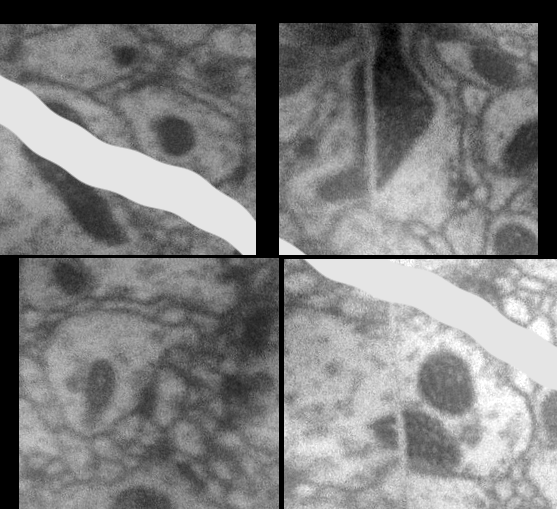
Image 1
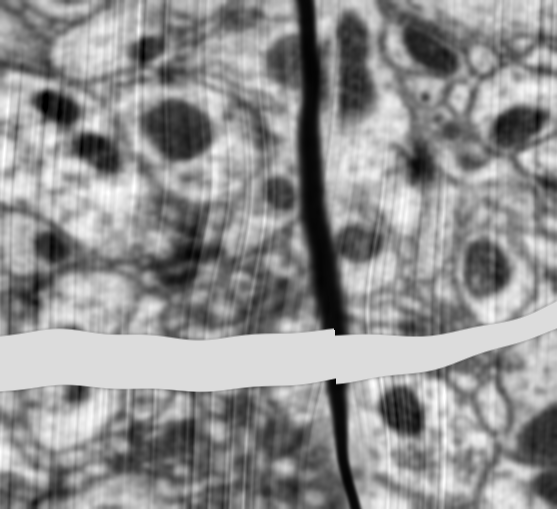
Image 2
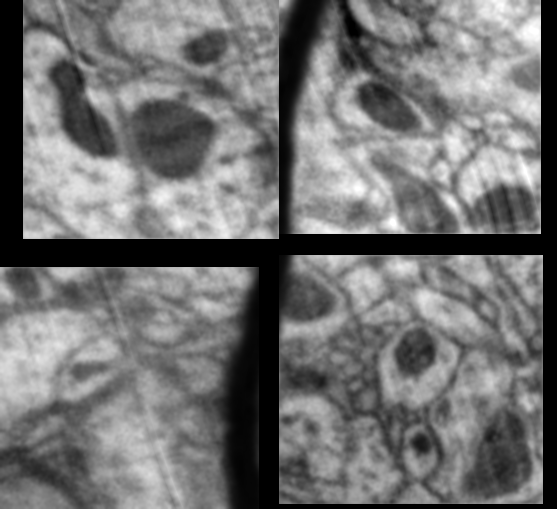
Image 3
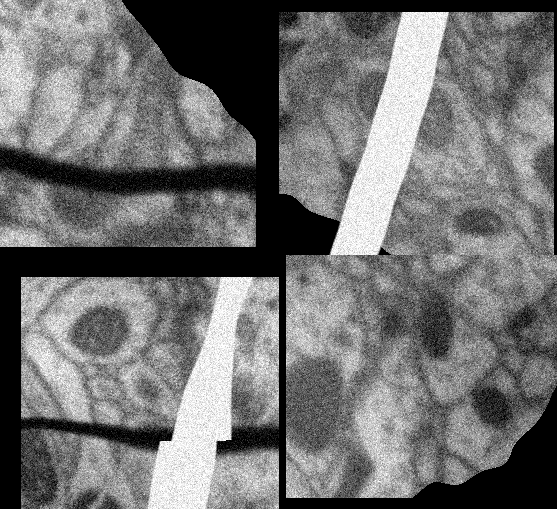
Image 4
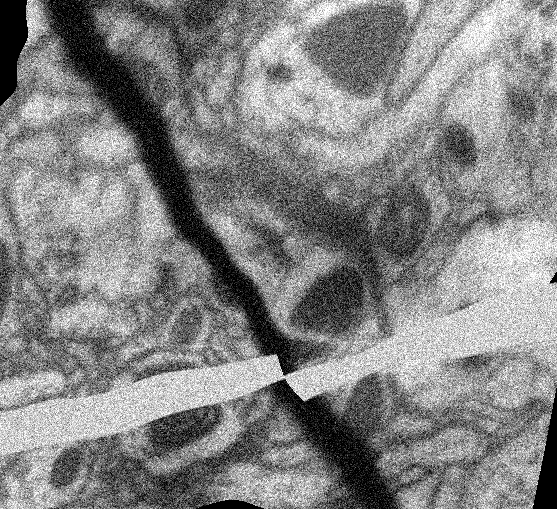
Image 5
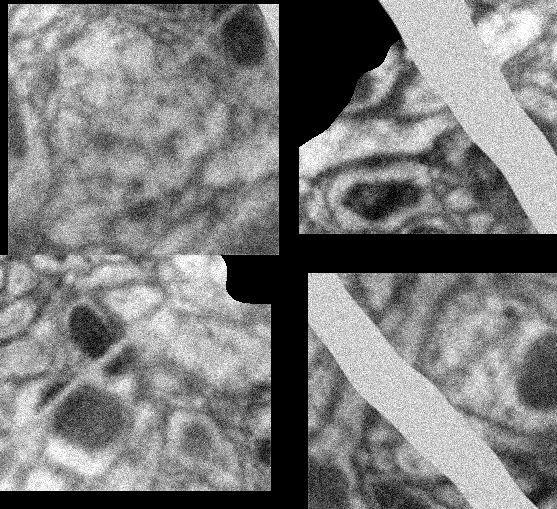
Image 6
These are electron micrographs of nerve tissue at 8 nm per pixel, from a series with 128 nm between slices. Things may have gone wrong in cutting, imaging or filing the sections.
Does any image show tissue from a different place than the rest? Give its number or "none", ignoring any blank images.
none

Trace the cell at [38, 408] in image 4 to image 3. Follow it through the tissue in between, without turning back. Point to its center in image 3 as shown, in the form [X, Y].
[443, 280]

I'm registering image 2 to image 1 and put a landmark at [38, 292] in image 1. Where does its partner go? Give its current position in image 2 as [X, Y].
[12, 253]

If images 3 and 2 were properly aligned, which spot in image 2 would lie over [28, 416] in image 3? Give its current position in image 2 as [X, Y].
[100, 428]

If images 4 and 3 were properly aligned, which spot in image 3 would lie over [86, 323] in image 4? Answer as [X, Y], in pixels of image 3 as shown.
[419, 359]

